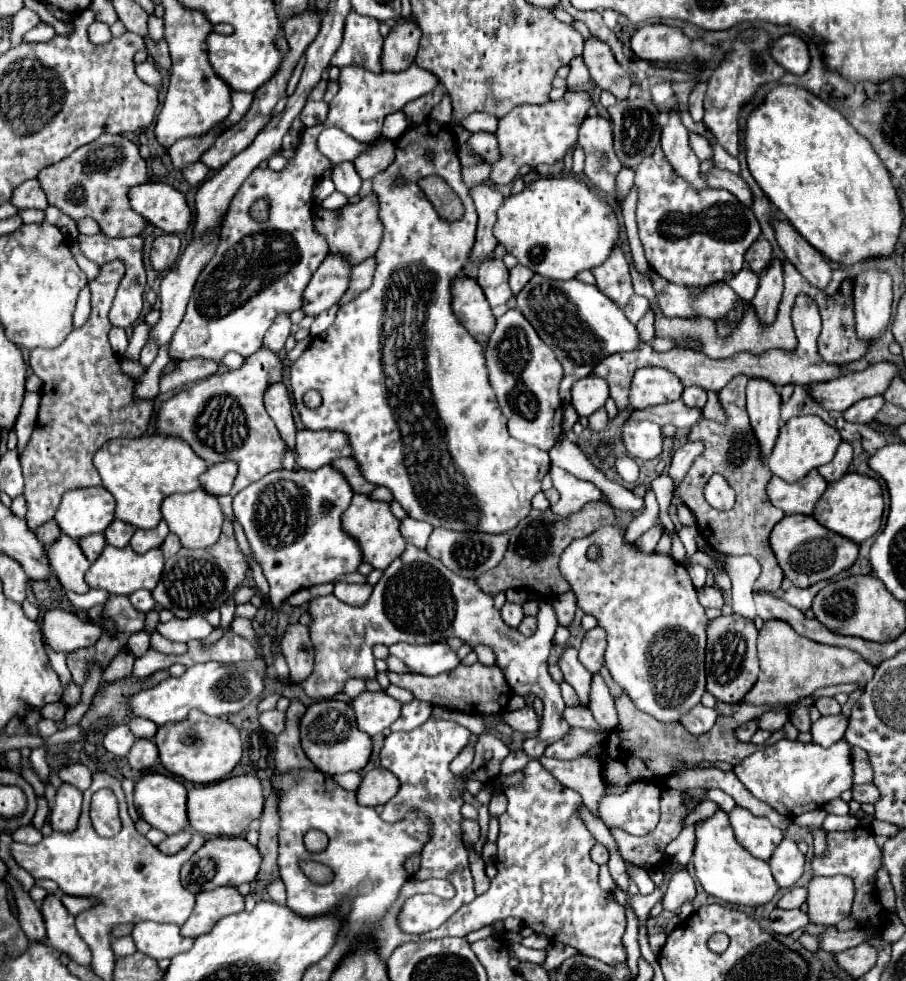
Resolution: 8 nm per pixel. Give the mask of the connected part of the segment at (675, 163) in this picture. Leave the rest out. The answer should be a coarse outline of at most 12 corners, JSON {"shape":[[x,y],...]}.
{"shape":[[678,111],[662,127],[662,151],[694,189],[704,189],[700,161],[690,149]]}

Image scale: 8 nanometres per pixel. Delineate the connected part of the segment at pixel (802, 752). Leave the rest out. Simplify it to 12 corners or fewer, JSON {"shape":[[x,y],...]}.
{"shape":[[782,739],[734,773],[780,815],[852,787],[850,743]]}

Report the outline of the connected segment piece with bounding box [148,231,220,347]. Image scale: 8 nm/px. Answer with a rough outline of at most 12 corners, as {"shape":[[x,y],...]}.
{"shape":[[220,231],[190,241],[160,285],[160,347],[186,313],[196,277],[216,253]]}

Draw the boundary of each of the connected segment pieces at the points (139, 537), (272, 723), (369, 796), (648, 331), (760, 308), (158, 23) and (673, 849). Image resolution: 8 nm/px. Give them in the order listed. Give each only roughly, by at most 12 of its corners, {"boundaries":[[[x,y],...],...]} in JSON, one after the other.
{"boundaries":[[[166,521],[158,527],[136,529],[130,547],[146,553],[162,545],[168,535]],[[278,709],[260,713],[266,731],[278,735],[284,731],[286,713]],[[388,769],[368,771],[358,803],[382,807],[398,793],[398,777]],[[648,311],[638,323],[642,341],[654,341],[654,313]],[[772,259],[760,273],[750,301],[762,319],[772,323],[782,297],[782,261]],[[155,15],[148,20],[149,37],[164,38],[164,20]],[[695,825],[667,845],[665,854],[687,865],[693,855]]]}

